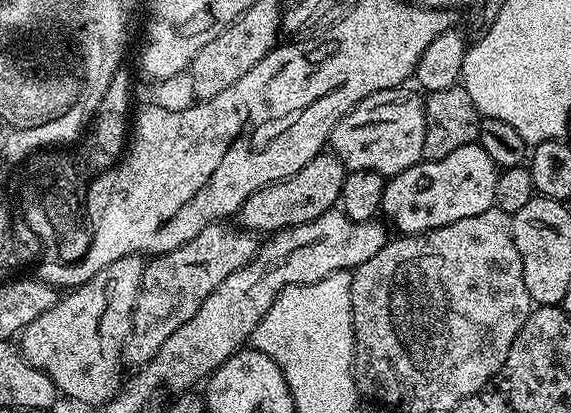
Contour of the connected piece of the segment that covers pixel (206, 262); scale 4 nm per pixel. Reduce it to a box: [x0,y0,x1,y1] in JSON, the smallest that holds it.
[122,221,257,365]

